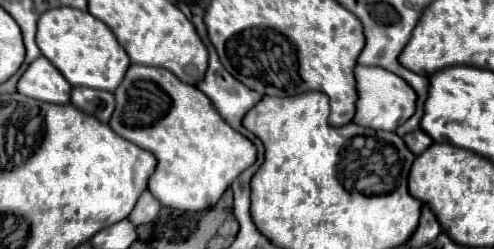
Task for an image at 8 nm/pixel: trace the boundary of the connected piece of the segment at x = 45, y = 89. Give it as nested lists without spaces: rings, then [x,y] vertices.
[[[44,56],[34,60],[18,82],[18,92],[24,96],[34,96],[34,100],[46,100],[52,104],[68,104],[70,90],[72,86]]]

